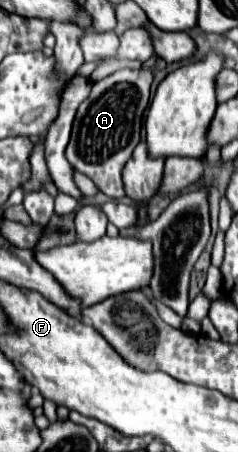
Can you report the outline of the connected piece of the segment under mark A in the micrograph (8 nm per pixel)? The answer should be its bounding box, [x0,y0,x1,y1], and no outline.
[66,66,152,200]

